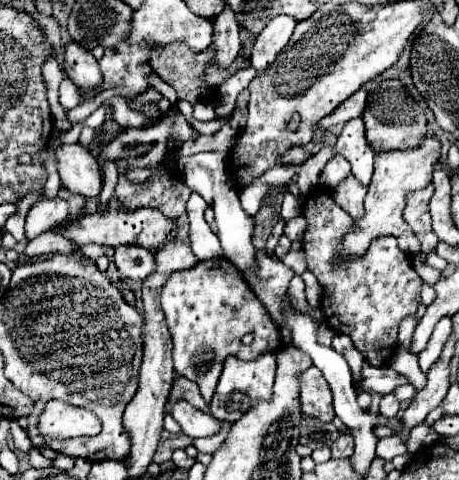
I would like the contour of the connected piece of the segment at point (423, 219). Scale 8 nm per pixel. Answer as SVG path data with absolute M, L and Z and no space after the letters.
M427 184L423 190L411 192L407 196L407 204L405 204L405 212L403 212L405 222L413 228L413 232L421 240L421 258L423 260L439 244L435 232L431 230L431 214L429 214L429 200L431 200L433 192L435 192L433 184Z

